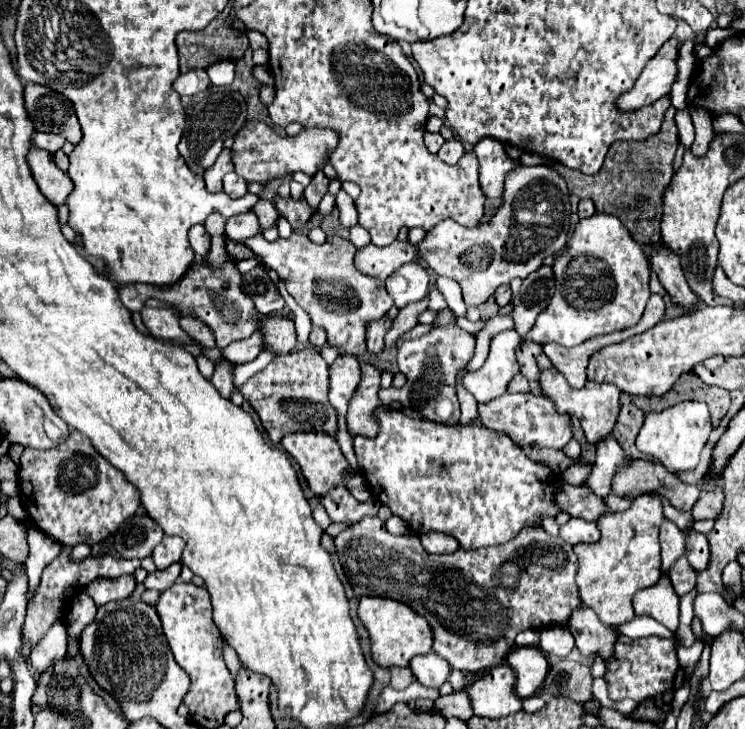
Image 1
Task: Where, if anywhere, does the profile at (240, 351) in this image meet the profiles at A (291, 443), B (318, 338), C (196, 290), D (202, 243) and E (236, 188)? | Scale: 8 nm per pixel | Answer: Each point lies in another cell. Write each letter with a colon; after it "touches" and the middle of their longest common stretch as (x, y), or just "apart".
A: apart
B: apart
C: touches (239, 339)
D: apart
E: apart

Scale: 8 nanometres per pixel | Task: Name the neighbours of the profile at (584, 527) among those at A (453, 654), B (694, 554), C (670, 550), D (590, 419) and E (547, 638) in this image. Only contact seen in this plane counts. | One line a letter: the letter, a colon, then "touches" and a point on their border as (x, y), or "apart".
A: touches (563, 541)
B: apart
C: apart
D: apart
E: apart

